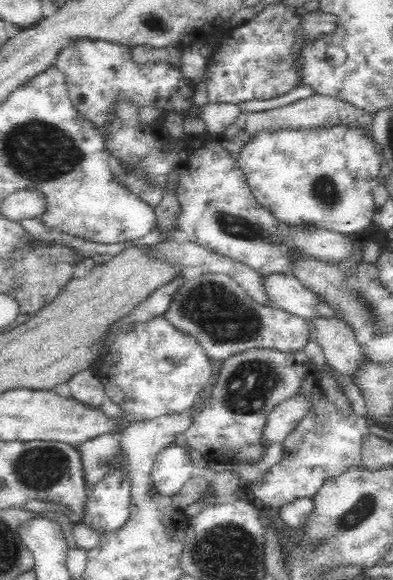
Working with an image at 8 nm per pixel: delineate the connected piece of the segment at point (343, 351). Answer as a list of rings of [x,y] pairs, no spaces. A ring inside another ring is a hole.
[[[317,314],[311,316],[309,322],[315,328],[315,336],[323,348],[327,366],[337,374],[351,376],[359,360],[365,356],[351,324],[337,314],[327,314],[327,316]]]

